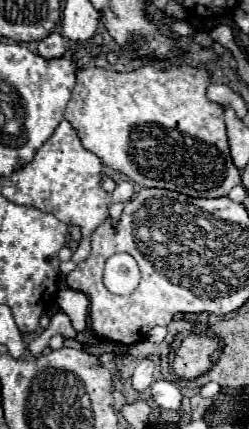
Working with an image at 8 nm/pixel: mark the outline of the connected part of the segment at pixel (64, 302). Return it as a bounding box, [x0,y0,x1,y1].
[57,289,89,333]

